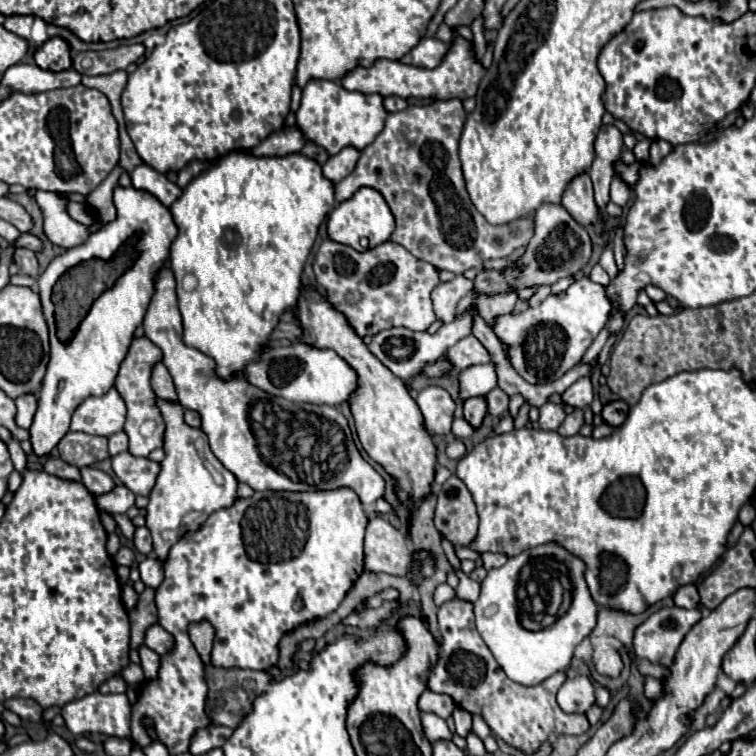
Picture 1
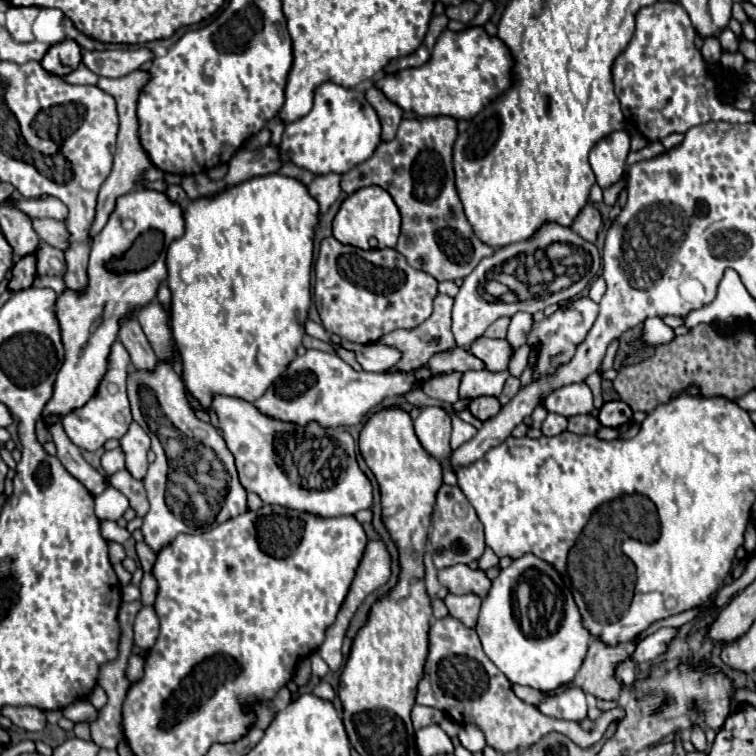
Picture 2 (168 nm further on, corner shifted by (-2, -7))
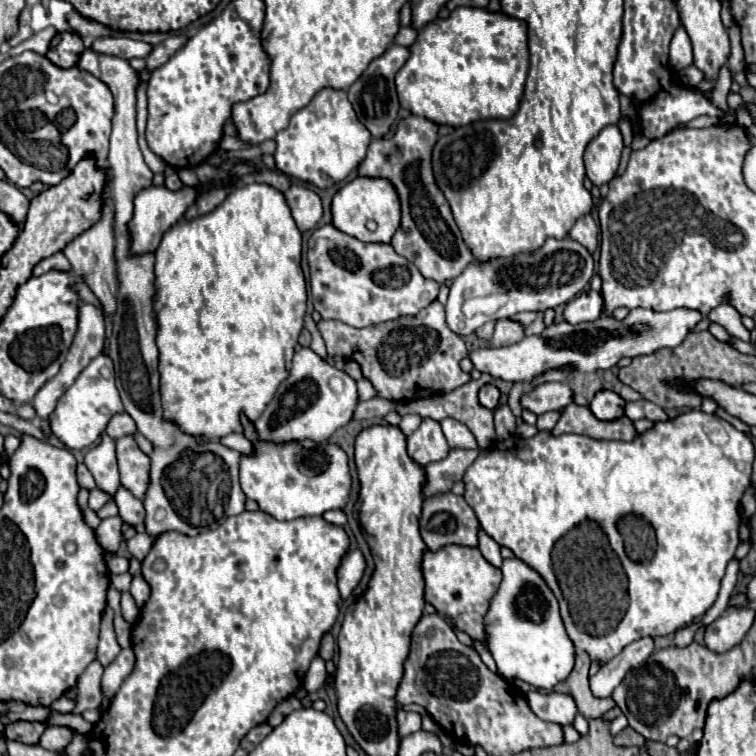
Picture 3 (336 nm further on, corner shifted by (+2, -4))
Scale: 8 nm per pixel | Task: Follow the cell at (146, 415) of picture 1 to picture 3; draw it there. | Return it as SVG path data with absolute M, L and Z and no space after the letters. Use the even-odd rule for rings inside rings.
M122 436L116 440L116 458L120 468L120 484L142 500L148 490L150 458L138 448L132 436Z

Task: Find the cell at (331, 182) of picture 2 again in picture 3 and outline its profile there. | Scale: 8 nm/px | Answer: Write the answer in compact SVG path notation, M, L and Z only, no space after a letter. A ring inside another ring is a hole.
M290 186L284 192L284 198L300 232L314 230L318 220L322 218L322 202L318 194L304 186Z

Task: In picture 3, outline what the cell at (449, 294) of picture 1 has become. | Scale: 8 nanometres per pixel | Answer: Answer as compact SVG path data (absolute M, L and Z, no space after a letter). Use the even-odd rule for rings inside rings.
M438 300L416 316L402 316L400 320L390 320L372 328L352 328L340 320L320 320L316 326L324 338L328 356L358 362L362 376L370 380L378 398L392 402L418 400L434 394L448 394L472 380L470 374L462 372L458 366L458 362L468 356L466 344L448 328L444 306Z

